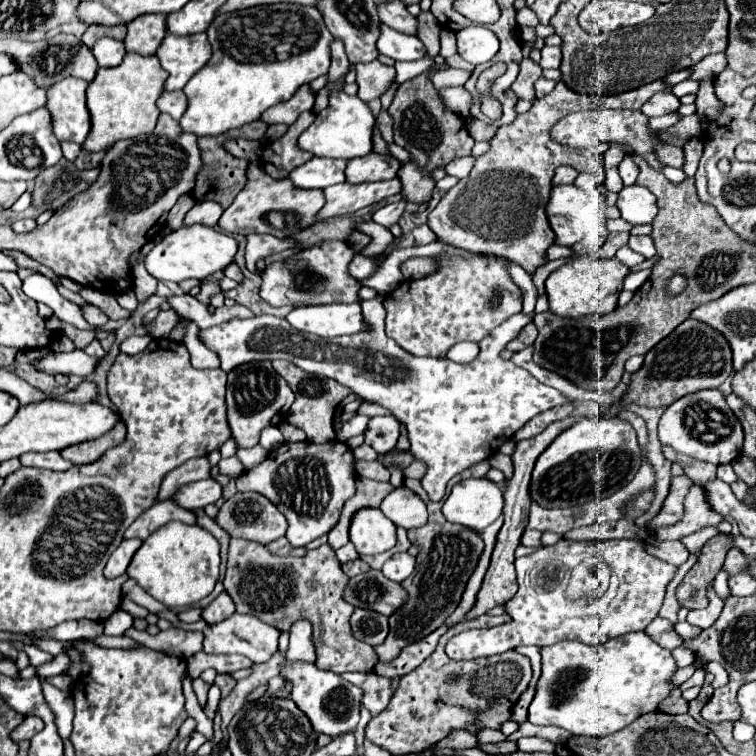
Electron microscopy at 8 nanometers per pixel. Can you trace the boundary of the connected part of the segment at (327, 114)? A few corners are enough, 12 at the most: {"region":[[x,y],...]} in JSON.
{"region":[[344,91],[300,135],[298,147],[330,159],[372,151],[368,105]]}

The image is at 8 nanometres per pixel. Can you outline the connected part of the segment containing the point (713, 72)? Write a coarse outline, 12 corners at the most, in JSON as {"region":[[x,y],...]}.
{"region":[[724,53],[708,55],[690,67],[696,81],[714,81],[726,67]]}

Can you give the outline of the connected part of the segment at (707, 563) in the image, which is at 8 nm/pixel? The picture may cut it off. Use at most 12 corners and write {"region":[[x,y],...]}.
{"region":[[720,533],[676,589],[682,607],[704,609],[706,587],[720,571],[734,537]]}

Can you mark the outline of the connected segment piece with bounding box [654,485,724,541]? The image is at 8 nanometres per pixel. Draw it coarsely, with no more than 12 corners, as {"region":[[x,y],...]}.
{"region":[[694,485],[686,495],[686,515],[680,523],[656,531],[658,541],[682,539],[706,525],[718,525],[704,499]]}

